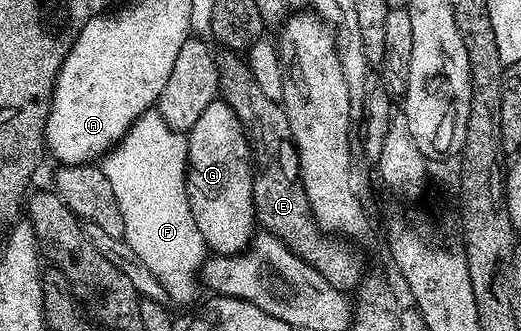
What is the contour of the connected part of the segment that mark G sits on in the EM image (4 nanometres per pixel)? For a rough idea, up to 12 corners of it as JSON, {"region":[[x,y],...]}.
{"region":[[225,103],[186,133],[188,200],[204,246],[257,234],[252,151]]}

